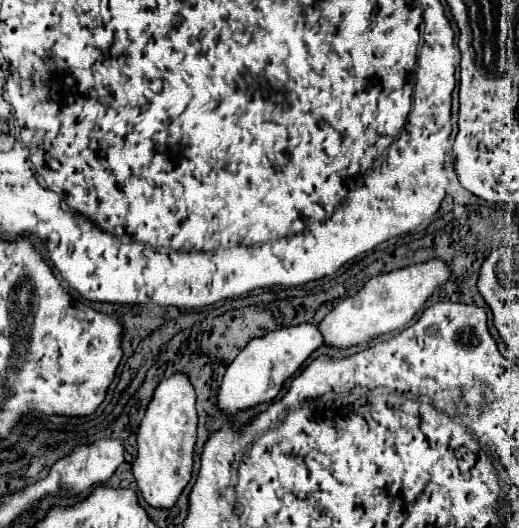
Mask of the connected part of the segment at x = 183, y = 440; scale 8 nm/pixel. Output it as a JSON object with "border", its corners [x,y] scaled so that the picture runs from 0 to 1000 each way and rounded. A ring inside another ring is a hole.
{"border":[[[355,705],[312,720],[297,739],[277,795],[266,811],[266,864],[254,879],[258,905],[281,951],[304,962],[331,962],[370,905],[370,864],[378,841],[378,742]]]}

